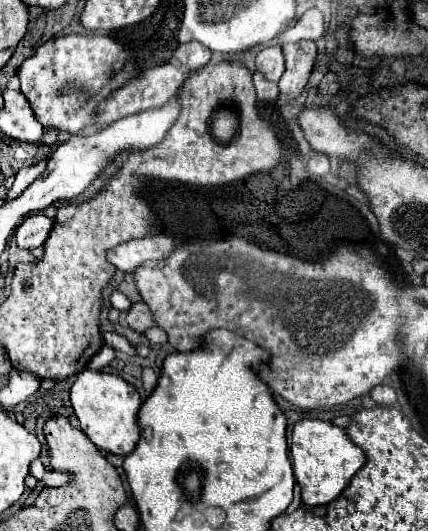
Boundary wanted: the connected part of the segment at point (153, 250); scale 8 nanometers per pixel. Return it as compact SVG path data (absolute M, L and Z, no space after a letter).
M148 234L140 240L130 240L108 250L108 262L122 272L132 272L146 260L162 260L170 254L174 242L164 234Z

